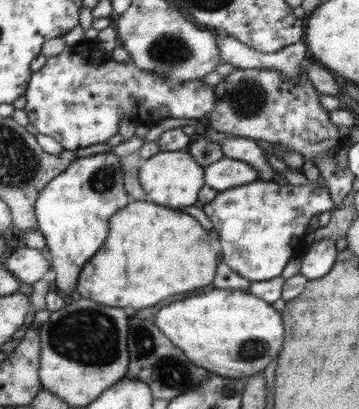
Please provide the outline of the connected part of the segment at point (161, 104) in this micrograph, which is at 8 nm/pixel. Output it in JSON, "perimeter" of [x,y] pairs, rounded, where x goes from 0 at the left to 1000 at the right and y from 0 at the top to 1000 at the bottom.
{"perimeter":[[[228,103],[203,117],[187,112],[167,132],[139,139],[106,176],[86,181],[75,222],[72,262],[81,303],[111,328],[150,337],[181,367],[206,369],[265,352],[295,350],[306,333],[331,323],[334,298],[345,289],[368,291],[379,303],[446,298],[465,289],[543,291],[574,298],[579,284],[602,269],[604,220],[577,210],[563,193],[499,200],[487,191],[454,191],[418,171],[390,171],[362,142],[354,152],[326,152],[306,125],[284,125],[262,103]]]}

